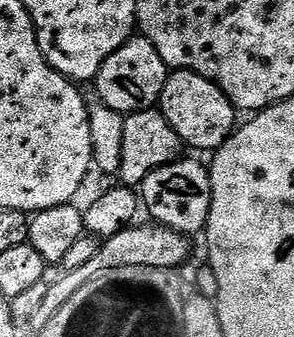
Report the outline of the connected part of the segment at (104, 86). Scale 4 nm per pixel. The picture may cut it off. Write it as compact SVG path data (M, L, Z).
M135 35L120 49L113 51L109 59L105 59L101 71L95 77L93 88L99 92L98 100L102 104L108 105L113 111L128 115L158 106L168 72L161 55L157 55L157 47L153 47L153 43L149 43L147 37Z

